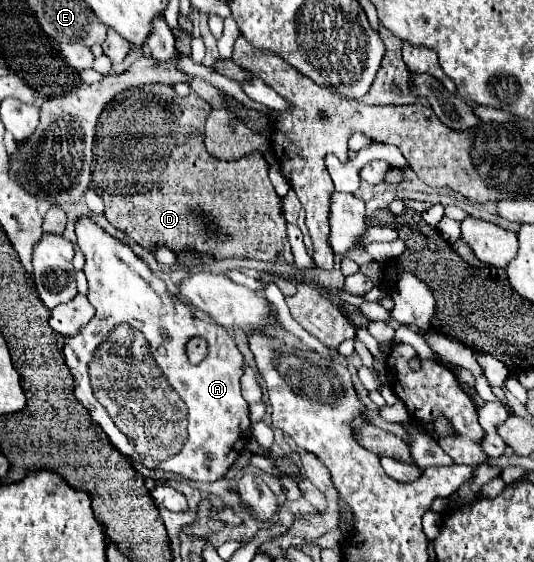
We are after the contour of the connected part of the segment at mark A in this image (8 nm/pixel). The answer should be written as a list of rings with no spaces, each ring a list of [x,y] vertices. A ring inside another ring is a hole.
[[[80,217],[76,221],[76,237],[86,257],[84,273],[90,285],[88,299],[94,301],[96,307],[96,315],[86,327],[106,335],[114,327],[130,327],[128,323],[132,323],[144,333],[152,345],[154,359],[188,407],[188,437],[180,449],[184,477],[208,483],[222,479],[242,453],[250,433],[248,403],[240,395],[244,357],[234,339],[224,327],[190,315],[190,305],[180,305],[180,301],[166,291],[164,281],[156,277],[128,245],[108,235],[94,221]],[[194,337],[204,337],[208,341],[208,353],[200,365],[192,365],[186,357],[186,343]]]

